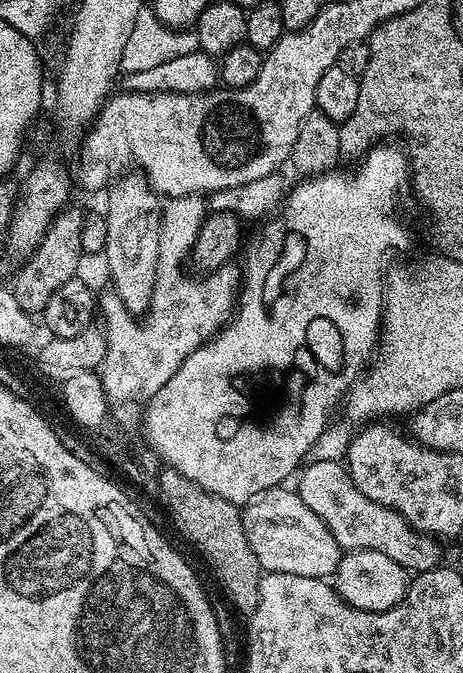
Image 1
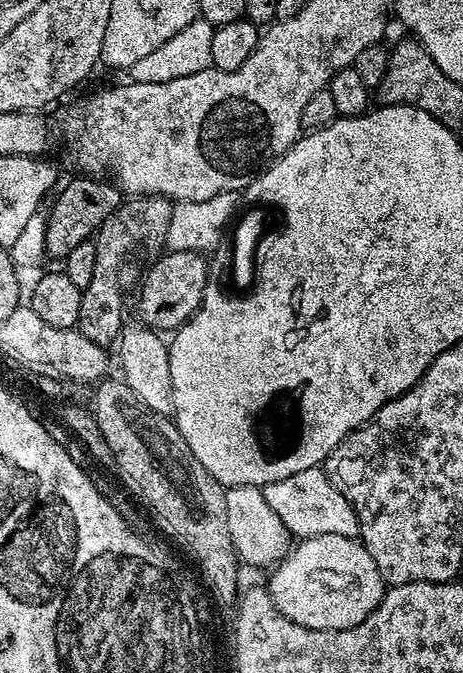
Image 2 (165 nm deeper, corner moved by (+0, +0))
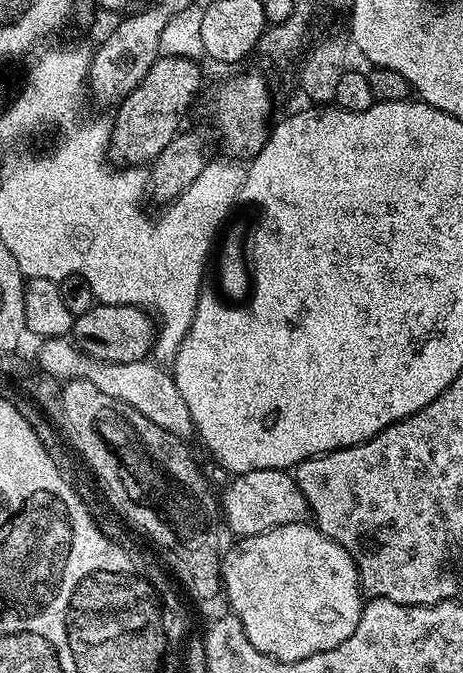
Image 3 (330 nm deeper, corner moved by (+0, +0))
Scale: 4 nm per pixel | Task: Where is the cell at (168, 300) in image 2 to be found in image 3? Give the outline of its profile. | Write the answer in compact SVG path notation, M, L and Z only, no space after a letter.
M95 304L88 312L73 319L72 338L76 346L95 360L112 362L142 361L155 345L155 323L143 309L117 304Z

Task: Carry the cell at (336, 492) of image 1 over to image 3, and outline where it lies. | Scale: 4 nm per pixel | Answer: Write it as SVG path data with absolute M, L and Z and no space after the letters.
M283 469L256 470L235 475L222 496L222 520L236 538L260 535L276 527L303 522L309 515L295 477Z

